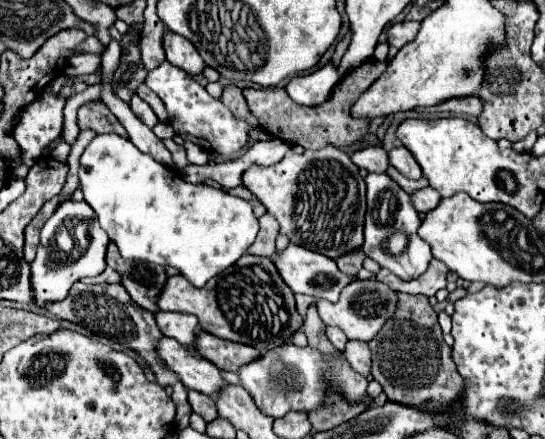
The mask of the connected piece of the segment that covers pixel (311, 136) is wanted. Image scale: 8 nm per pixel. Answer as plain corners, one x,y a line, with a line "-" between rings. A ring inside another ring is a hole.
375,60
361,64
359,68
351,70
347,76
343,76
339,80
331,98
325,100
325,104
317,104
317,106
295,104
287,96
285,88
263,88
263,90
243,88
243,96
247,100
251,114
259,120
259,126
273,138
279,138
287,144
311,148
311,150
319,150
327,144
335,144
339,148
353,148
367,136
371,120
369,118
353,118
351,106
383,74
383,70
385,70
385,64
375,62

